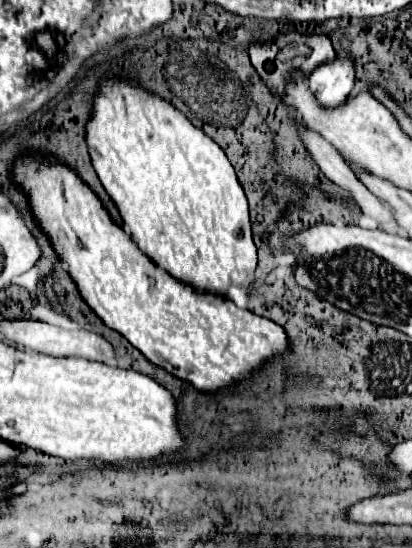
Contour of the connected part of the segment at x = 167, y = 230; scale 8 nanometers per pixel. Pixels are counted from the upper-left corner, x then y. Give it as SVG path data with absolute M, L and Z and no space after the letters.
M107 78L101 84L91 120L87 122L87 146L93 168L121 214L125 232L129 232L137 248L157 268L199 292L219 294L221 298L229 298L229 286L253 288L257 248L251 238L247 198L225 152L203 130L195 128L159 96L149 94L133 82Z

